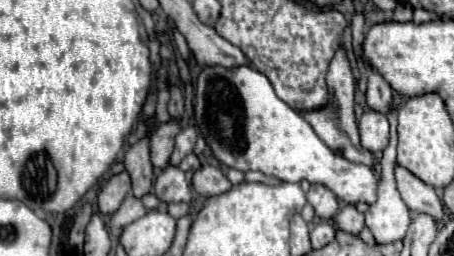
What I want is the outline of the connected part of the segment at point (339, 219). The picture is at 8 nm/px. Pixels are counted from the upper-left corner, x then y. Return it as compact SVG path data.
M345 205L339 209L337 217L335 217L335 227L337 229L343 229L347 233L353 233L353 235L359 235L361 229L363 229L365 221L363 221L363 213L357 211L355 205Z

